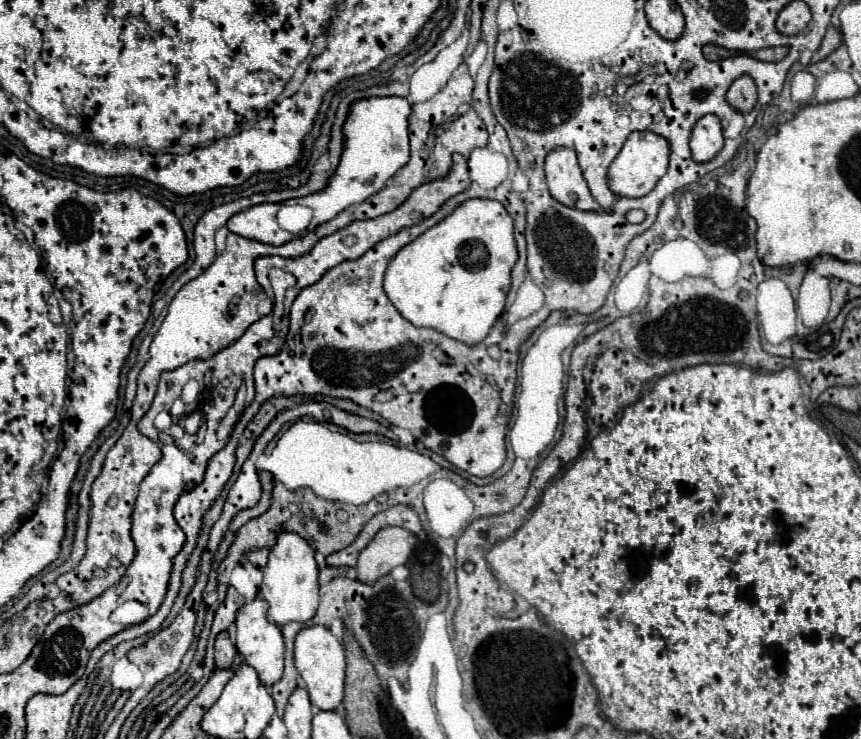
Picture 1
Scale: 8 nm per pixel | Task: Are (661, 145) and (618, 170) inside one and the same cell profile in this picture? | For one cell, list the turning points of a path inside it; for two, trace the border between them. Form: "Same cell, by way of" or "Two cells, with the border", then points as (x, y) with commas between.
Same cell, by way of (640, 163)

